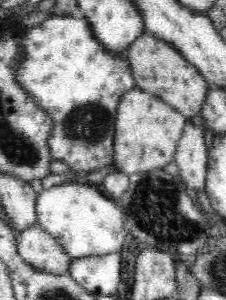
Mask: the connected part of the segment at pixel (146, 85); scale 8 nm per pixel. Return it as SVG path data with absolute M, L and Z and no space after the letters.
M144 32L127 48L126 59L138 89L155 94L188 118L201 111L210 85L199 70L172 44L154 36L152 32Z

